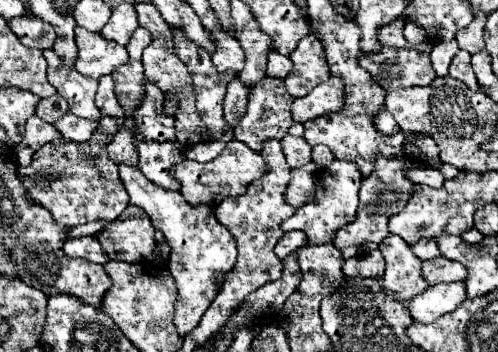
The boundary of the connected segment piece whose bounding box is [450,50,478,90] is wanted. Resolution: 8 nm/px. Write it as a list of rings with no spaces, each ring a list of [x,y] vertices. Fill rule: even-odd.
[[[458,50],[458,54],[454,56],[454,60],[450,64],[450,76],[462,80],[472,90],[478,90],[478,82],[472,72],[472,66],[470,66],[470,54],[466,50]]]

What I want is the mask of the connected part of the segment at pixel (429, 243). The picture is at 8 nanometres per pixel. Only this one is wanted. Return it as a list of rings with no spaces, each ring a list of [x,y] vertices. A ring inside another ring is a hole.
[[[418,240],[418,244],[412,244],[410,248],[420,260],[430,260],[430,258],[436,258],[440,254],[436,240]]]

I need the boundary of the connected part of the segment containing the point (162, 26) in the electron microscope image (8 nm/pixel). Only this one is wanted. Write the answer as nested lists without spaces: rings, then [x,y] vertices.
[[[138,2],[134,4],[136,12],[138,12],[138,20],[140,20],[140,26],[148,28],[152,32],[152,36],[164,36],[166,38],[166,46],[172,50],[172,34],[170,34],[170,28],[168,24],[162,20],[160,12],[154,8],[154,4],[150,2]]]

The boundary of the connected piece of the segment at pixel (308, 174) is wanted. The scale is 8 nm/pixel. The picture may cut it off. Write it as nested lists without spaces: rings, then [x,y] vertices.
[[[308,162],[302,168],[294,168],[290,174],[290,184],[286,188],[286,204],[298,208],[310,200],[314,200],[314,172],[318,166],[314,162]]]

